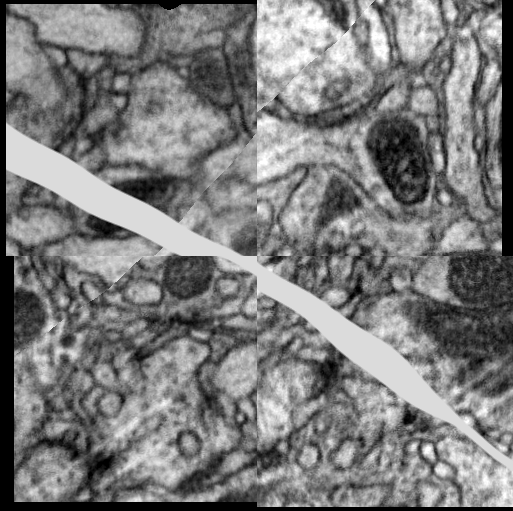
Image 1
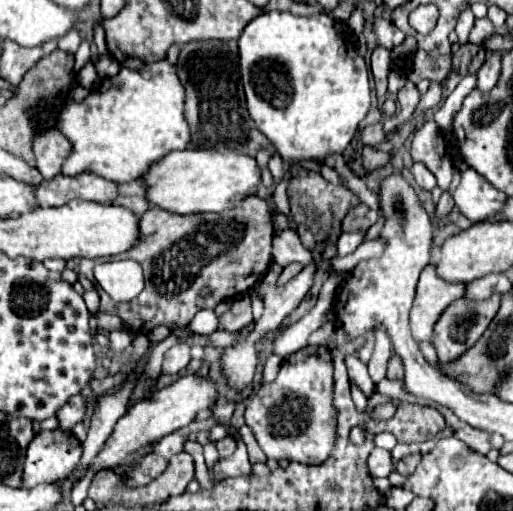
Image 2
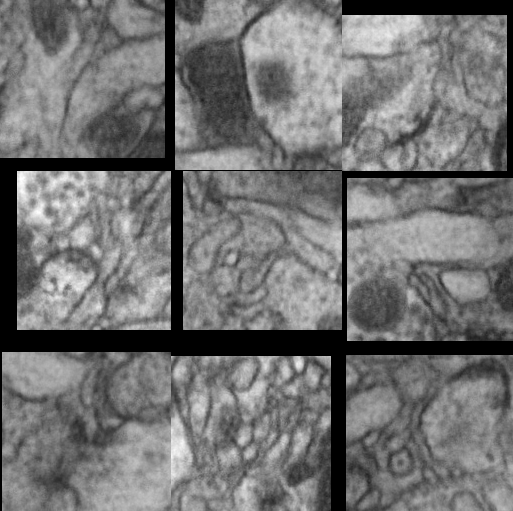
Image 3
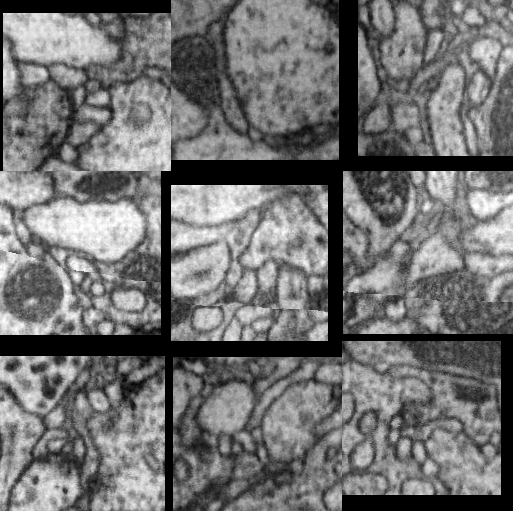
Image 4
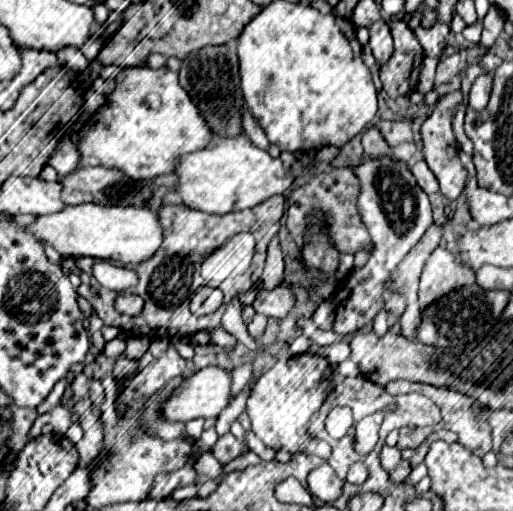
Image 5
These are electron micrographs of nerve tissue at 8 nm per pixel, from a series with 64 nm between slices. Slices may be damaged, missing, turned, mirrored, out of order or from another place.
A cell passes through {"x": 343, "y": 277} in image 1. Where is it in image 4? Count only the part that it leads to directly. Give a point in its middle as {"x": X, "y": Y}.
{"x": 292, "y": 294}

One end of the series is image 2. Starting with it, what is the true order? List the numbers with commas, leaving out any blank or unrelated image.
2, 3, 5, 4, 1

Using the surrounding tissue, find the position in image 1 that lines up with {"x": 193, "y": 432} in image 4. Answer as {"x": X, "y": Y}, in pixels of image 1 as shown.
{"x": 199, "y": 399}

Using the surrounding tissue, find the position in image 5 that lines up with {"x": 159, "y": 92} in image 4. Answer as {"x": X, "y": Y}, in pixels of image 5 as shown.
{"x": 170, "y": 81}

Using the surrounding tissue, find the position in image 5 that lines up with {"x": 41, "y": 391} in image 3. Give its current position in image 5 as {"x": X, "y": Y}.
{"x": 39, "y": 39}

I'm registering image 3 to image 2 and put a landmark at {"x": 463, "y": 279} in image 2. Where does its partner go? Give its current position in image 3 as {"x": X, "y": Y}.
{"x": 114, "y": 96}

